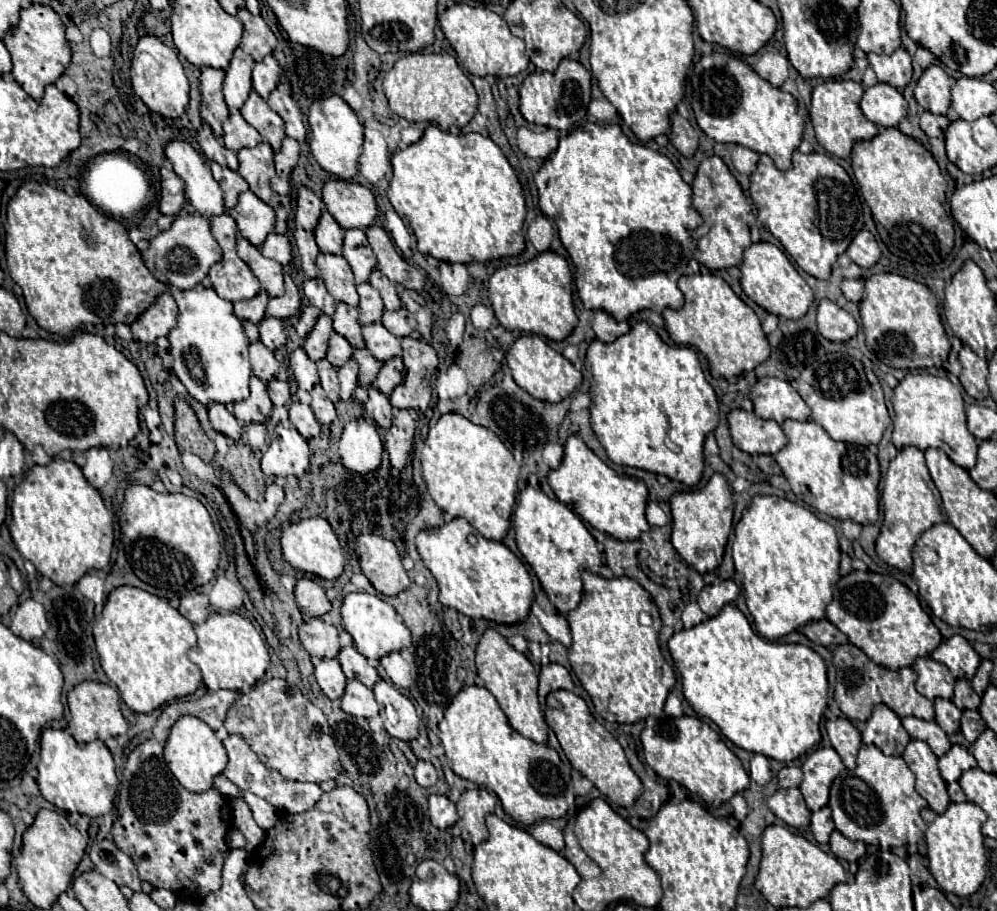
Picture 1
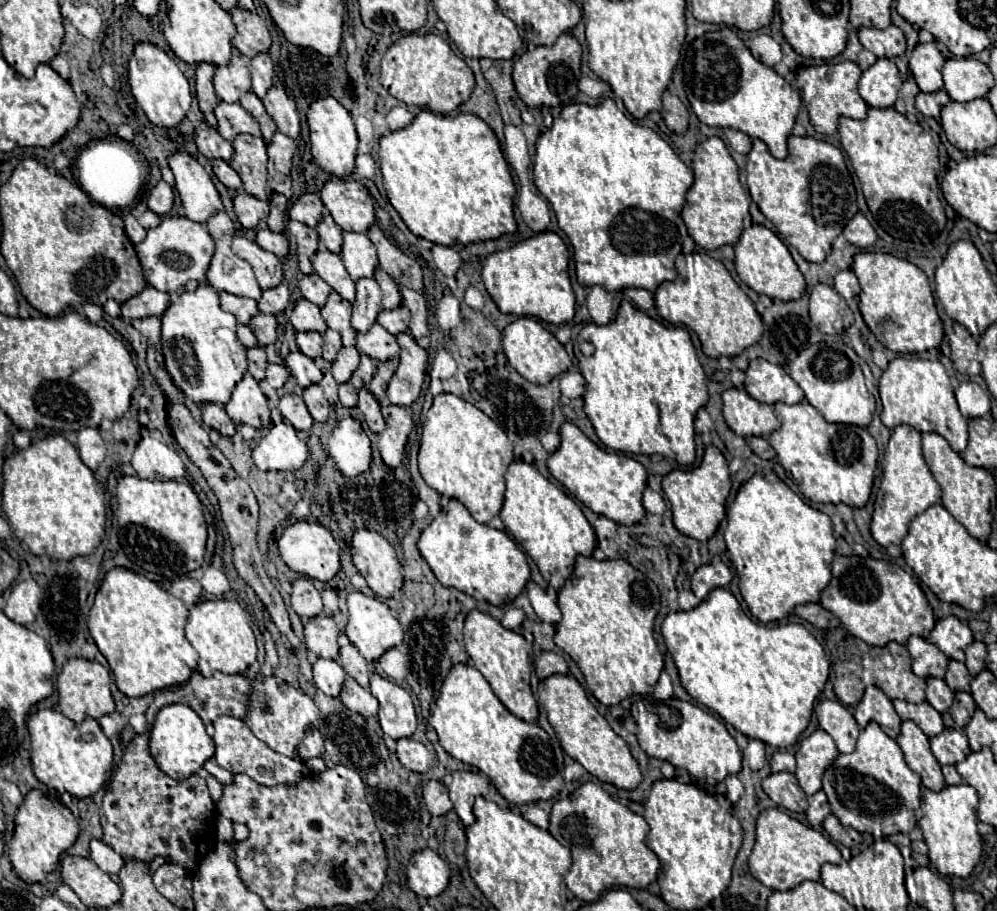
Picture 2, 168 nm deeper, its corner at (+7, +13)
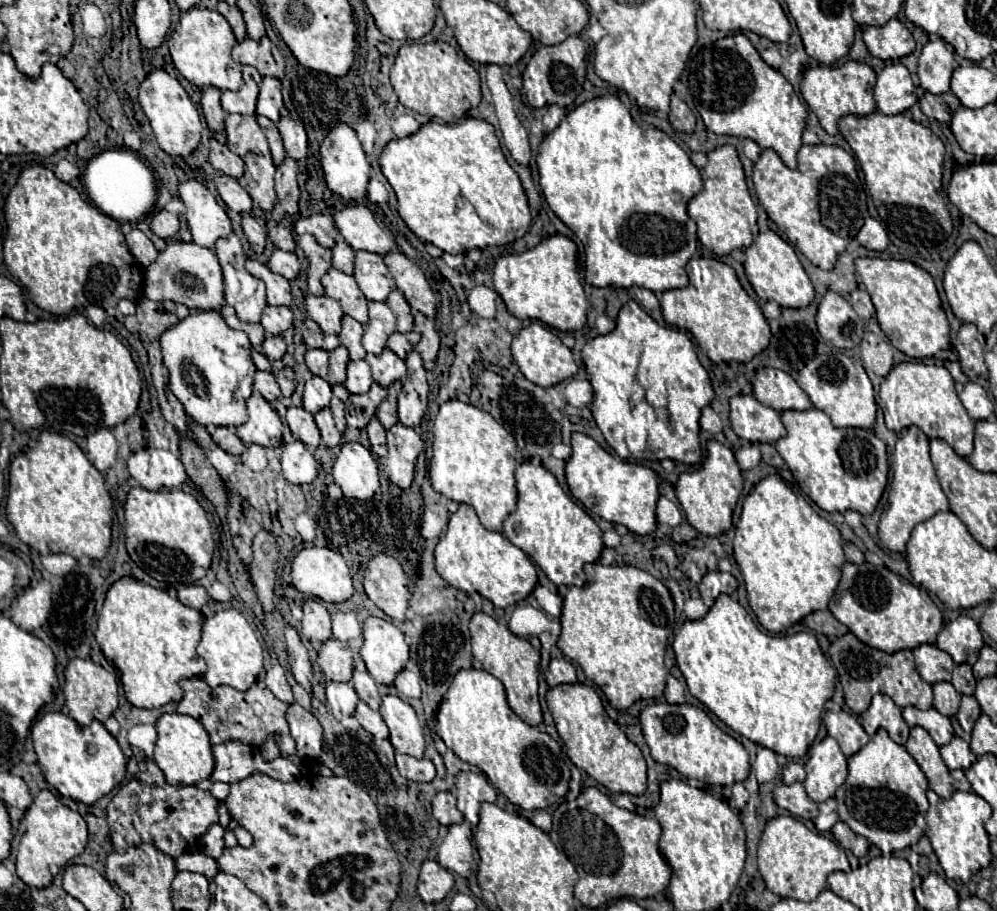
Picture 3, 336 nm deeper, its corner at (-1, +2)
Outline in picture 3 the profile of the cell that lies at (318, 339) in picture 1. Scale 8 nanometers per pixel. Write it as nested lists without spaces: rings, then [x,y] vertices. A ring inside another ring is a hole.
[[[308,349],[306,351],[306,365],[314,375],[324,379],[326,373],[328,373],[328,351],[324,351],[324,349]]]

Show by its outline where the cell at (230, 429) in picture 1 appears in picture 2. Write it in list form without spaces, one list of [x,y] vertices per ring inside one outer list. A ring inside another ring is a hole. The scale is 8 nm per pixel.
[[[204,404],[202,406],[202,418],[204,418],[204,424],[208,428],[220,432],[222,436],[234,436],[236,434],[236,424],[230,420],[230,416],[224,410],[224,406]]]

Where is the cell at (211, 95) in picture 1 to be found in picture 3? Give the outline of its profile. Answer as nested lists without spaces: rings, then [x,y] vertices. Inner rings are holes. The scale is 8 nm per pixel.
[[[204,87],[202,91],[202,111],[204,111],[204,119],[212,131],[212,137],[220,143],[226,143],[226,131],[224,131],[224,109],[220,105],[220,89],[218,87]]]

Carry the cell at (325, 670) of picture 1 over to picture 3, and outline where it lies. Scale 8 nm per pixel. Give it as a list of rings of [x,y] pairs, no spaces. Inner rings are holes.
[[[330,681],[326,685],[326,699],[328,699],[328,707],[336,719],[352,715],[356,709],[356,703],[360,701],[354,687],[344,681]]]

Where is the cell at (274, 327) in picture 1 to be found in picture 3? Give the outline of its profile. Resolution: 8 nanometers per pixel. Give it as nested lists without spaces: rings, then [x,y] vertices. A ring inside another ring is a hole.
[[[268,335],[264,339],[264,343],[260,345],[260,353],[266,355],[270,361],[282,359],[282,355],[286,353],[286,343],[284,343],[282,335]]]

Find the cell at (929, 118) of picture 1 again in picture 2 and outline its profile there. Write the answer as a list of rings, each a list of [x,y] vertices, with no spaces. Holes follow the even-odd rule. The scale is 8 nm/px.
[[[938,90],[938,92],[932,92],[932,94],[920,92],[916,96],[916,110],[922,112],[924,116],[930,116],[930,118],[938,120],[940,118],[940,110],[948,100],[950,100],[950,96],[944,90]]]

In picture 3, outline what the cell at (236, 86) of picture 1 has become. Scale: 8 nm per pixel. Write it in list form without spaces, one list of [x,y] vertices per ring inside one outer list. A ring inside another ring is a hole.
[[[244,65],[242,67],[244,83],[238,91],[222,91],[222,109],[226,113],[240,113],[240,115],[256,115],[256,101],[258,101],[258,85],[260,73],[256,67]]]

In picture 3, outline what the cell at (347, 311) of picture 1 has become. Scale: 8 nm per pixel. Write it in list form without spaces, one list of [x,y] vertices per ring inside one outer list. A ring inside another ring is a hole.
[[[350,315],[342,317],[342,329],[340,329],[338,337],[340,337],[340,343],[350,351],[352,361],[358,361],[358,359],[366,357],[366,351],[364,351],[364,347],[360,343],[362,333],[364,333],[364,329],[356,319],[352,319]]]

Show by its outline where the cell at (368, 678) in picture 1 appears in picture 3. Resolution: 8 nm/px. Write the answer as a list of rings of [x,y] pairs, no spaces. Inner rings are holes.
[[[354,671],[352,675],[352,687],[356,689],[358,697],[368,703],[374,711],[380,707],[380,695],[378,695],[378,687],[374,683],[374,679],[370,677],[368,671]]]

